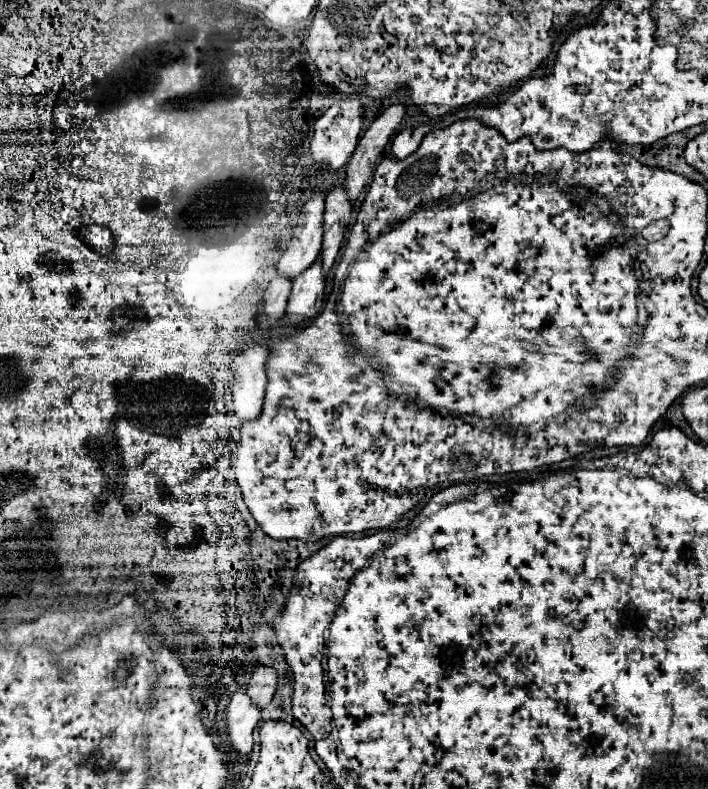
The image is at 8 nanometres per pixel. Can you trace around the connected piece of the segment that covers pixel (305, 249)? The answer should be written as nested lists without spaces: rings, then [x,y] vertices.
[[[315,192],[299,214],[295,238],[277,262],[279,276],[295,280],[299,272],[305,272],[319,256],[319,244],[323,240],[323,200],[325,194]]]

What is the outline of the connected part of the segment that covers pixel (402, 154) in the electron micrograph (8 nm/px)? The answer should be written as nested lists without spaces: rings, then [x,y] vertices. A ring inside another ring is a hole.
[[[423,124],[417,126],[417,128],[405,128],[392,140],[392,155],[400,160],[405,159],[411,152],[417,150],[417,140],[415,138],[423,138],[431,130],[433,130],[431,126],[423,126]]]

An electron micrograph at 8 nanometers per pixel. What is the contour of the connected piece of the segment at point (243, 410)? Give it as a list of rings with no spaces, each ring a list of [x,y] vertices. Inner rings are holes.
[[[251,344],[233,360],[235,380],[233,380],[233,414],[241,422],[257,420],[263,410],[263,396],[265,396],[265,362],[269,350]]]

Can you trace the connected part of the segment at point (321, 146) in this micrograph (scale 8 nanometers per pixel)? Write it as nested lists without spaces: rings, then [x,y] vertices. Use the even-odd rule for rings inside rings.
[[[345,96],[341,98],[337,104],[333,104],[331,108],[327,108],[323,112],[323,116],[317,118],[315,122],[315,134],[311,138],[311,156],[319,166],[327,166],[331,170],[339,170],[341,166],[347,164],[349,156],[353,154],[357,140],[359,140],[359,132],[363,128],[363,108],[359,104],[359,96]]]

